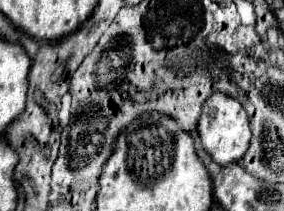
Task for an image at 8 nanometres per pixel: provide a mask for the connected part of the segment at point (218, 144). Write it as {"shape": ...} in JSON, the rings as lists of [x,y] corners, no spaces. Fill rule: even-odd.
{"shape":[[[212,93],[204,101],[202,113],[198,119],[198,135],[202,139],[204,149],[212,155],[214,161],[218,161],[218,165],[230,165],[230,163],[242,159],[250,145],[250,137],[252,137],[248,115],[246,115],[244,107],[234,97],[228,97],[224,93]]]}

